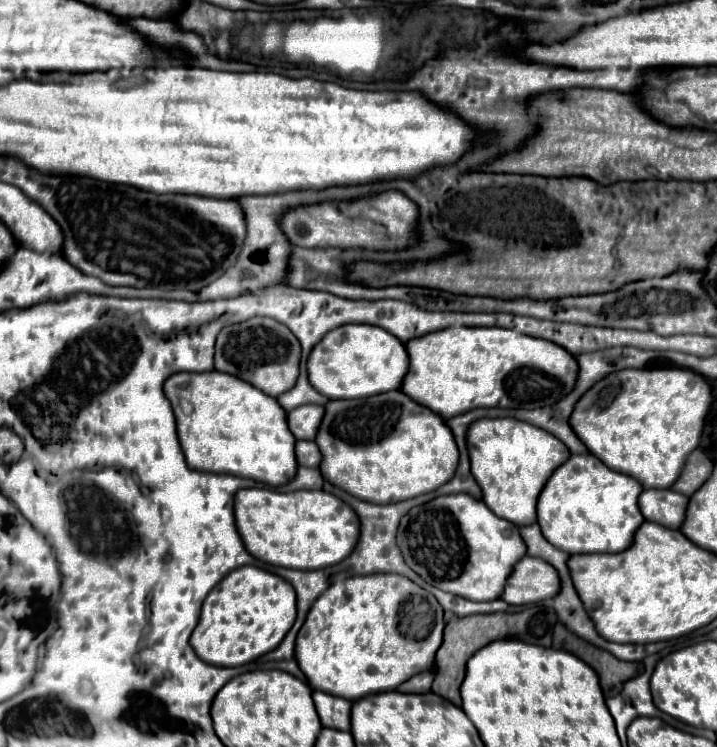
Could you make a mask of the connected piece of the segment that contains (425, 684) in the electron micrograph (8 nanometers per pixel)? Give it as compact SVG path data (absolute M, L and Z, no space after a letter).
M423 671L423 673L411 677L407 683L403 683L399 687L399 691L403 691L403 693L427 693L427 691L431 691L431 683L433 683L433 673Z

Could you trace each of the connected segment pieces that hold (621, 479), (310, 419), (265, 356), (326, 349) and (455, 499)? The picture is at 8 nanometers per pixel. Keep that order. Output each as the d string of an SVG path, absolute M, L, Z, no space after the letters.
M591 453L571 455L539 493L537 523L543 537L569 555L623 551L631 545L635 527L645 521L637 507L641 491L643 487L635 479L605 467Z
M301 405L287 413L287 425L295 439L311 439L315 437L315 427L319 427L319 419L323 419L321 405Z
M251 317L243 323L223 327L215 345L215 369L235 375L271 397L279 397L297 381L299 355L299 341L283 323L269 317Z
M341 325L329 331L309 353L307 373L315 391L327 399L355 399L399 389L409 355L399 339L373 325Z
M467 493L435 497L435 499L427 501L425 505L409 509L409 513L403 515L399 521L395 541L397 541L397 547L401 549L405 563L425 583L429 583L441 591L453 593L457 597L471 599L471 601L499 599L499 595L503 593L507 575L513 571L513 565L527 553L517 525L513 525L507 519L497 517L495 513L489 511L489 507L483 501L477 501Z

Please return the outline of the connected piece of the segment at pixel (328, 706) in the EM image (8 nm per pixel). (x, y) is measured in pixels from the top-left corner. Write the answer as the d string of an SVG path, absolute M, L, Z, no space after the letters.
M313 691L313 699L323 727L351 731L351 701L327 695L323 691Z

